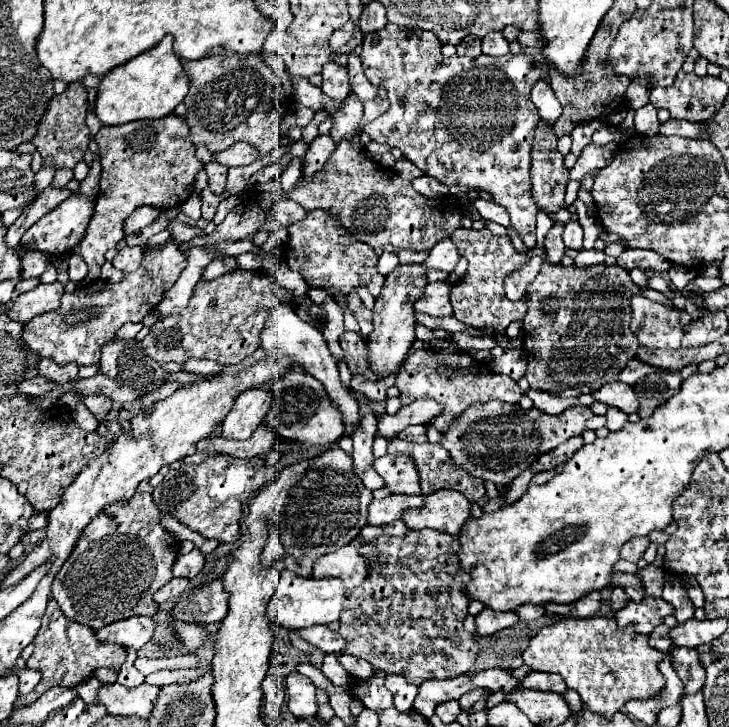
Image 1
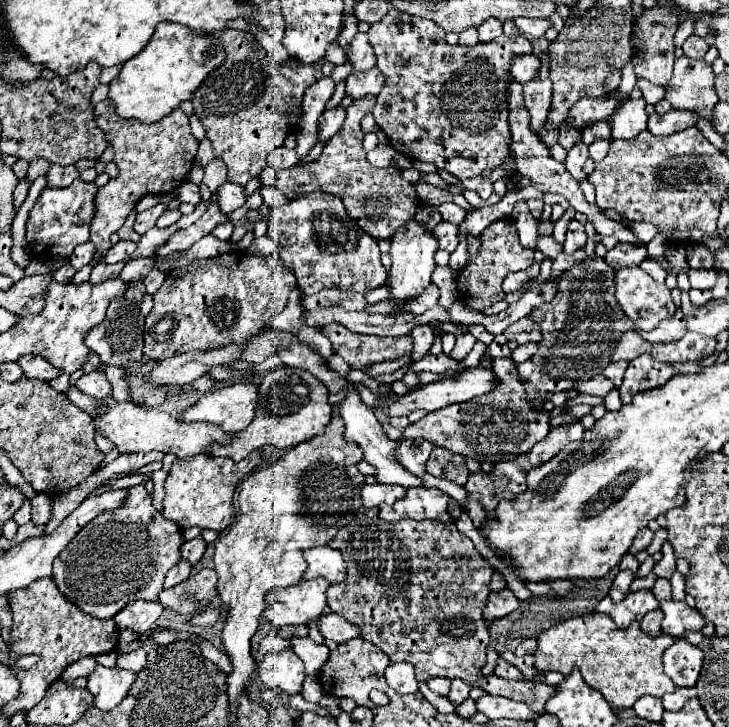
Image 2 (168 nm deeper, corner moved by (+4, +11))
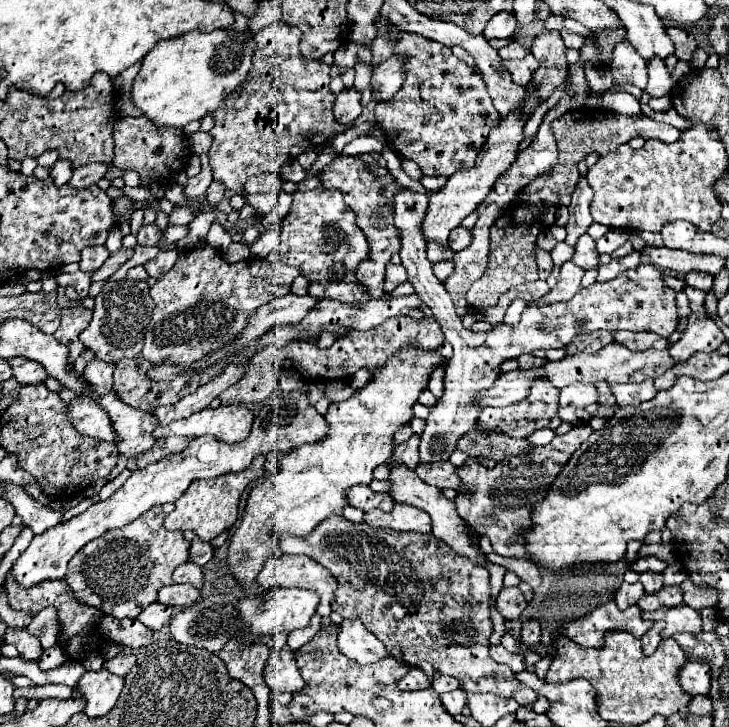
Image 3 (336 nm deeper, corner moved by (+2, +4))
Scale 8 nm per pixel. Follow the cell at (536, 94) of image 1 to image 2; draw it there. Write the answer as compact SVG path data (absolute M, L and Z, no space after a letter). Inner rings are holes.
M529 53L529 55L519 55L511 61L511 75L519 81L519 83L527 83L527 81L533 81L539 73L539 57Z

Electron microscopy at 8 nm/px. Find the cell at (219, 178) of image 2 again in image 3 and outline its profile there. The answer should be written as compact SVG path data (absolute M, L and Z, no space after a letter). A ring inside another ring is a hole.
M213 180L205 192L205 200L209 202L209 206L217 206L223 200L223 194L225 194L225 184L221 184L219 180Z

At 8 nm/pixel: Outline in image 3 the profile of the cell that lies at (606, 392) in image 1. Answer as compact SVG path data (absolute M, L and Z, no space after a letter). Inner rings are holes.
M571 384L561 390L559 404L561 406L577 406L577 408L587 408L589 404L597 404L599 394L595 384Z

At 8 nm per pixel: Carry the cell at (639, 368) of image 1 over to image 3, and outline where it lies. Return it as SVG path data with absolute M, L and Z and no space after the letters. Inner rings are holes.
M601 380L596 383L595 386L597 390L599 390L599 404L603 404L603 406L611 406L611 404L616 403L614 395L611 393L611 388L607 381Z

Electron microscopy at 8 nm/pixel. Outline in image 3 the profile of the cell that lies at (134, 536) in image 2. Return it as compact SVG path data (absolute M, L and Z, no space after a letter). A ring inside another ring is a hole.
M161 506L151 508L149 512L141 514L137 520L127 524L119 530L109 530L95 538L93 542L85 544L69 562L65 582L69 584L73 596L77 602L93 606L113 618L135 618L145 606L153 604L157 600L159 588L165 584L171 584L171 574L177 566L185 564L189 560L189 542L183 538L181 532L167 532L163 526L165 514Z

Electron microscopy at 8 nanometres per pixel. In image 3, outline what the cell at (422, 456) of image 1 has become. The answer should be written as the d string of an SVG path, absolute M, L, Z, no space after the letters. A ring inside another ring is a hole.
M420 462L415 468L417 476L425 480L427 484L433 484L437 488L459 488L461 480L457 480L457 468L451 462Z

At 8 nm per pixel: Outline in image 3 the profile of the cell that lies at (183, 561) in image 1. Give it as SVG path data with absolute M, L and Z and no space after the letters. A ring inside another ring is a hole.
M197 536L193 538L191 542L191 562L195 562L197 566L205 566L211 558L213 558L213 548L209 542L203 542L203 540L197 540Z

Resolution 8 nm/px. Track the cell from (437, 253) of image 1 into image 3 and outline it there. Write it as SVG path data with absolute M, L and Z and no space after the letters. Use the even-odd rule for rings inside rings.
M461 226L453 228L453 232L449 234L449 248L451 248L453 252L461 252L461 250L465 250L469 244L471 244L471 234L469 234L469 230L465 230L465 228L461 228Z

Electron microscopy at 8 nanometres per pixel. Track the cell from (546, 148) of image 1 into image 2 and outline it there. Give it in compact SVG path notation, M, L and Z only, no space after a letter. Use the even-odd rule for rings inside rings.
M547 51L541 55L541 69L535 81L523 85L525 107L531 113L531 129L537 131L543 127L549 107L551 107L551 79L549 79L549 57Z

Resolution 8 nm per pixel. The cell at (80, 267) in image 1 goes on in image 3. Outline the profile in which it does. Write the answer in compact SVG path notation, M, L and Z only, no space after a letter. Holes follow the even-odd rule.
M91 246L91 248L85 248L81 252L81 270L85 272L95 272L97 268L103 266L103 262L109 258L109 252L105 246Z

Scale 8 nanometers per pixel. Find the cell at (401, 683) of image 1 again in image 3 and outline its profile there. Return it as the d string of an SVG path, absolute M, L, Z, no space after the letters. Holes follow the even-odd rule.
M411 668L397 684L401 690L409 690L409 692L415 692L415 690L425 690L431 686L431 682L427 680L425 672L419 670L419 668Z

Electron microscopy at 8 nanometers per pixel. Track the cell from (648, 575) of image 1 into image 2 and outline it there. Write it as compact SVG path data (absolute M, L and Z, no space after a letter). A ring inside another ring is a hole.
M665 543L665 553L663 553L663 559L655 565L653 573L657 577L665 577L665 579L671 579L671 575L675 573L675 555L673 555L673 549L669 543Z

